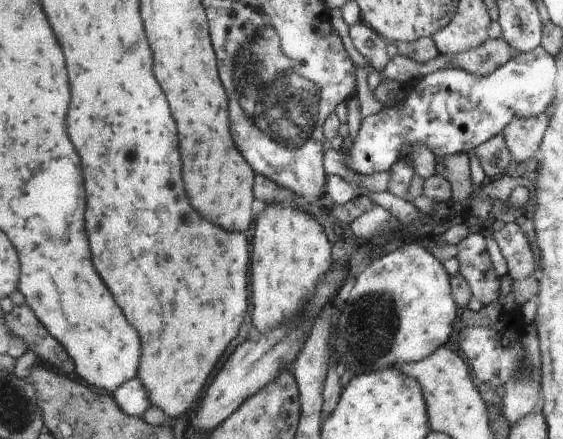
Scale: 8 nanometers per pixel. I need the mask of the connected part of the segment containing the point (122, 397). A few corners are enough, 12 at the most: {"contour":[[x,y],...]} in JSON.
{"contour":[[140,377],[113,396],[130,417],[142,417],[153,405]]}

